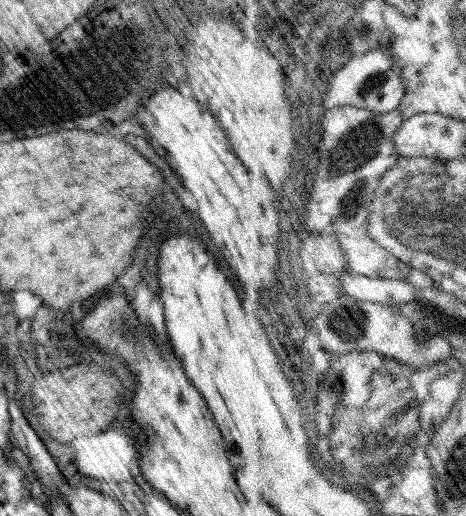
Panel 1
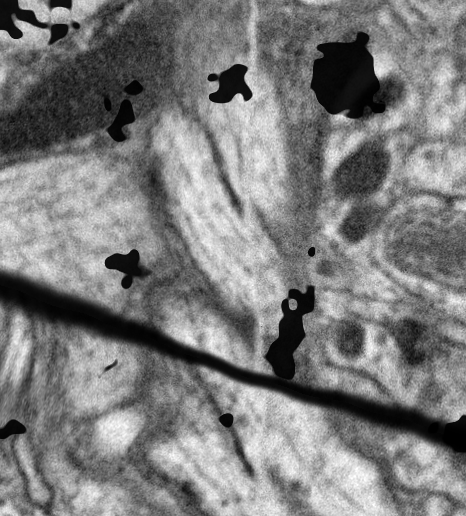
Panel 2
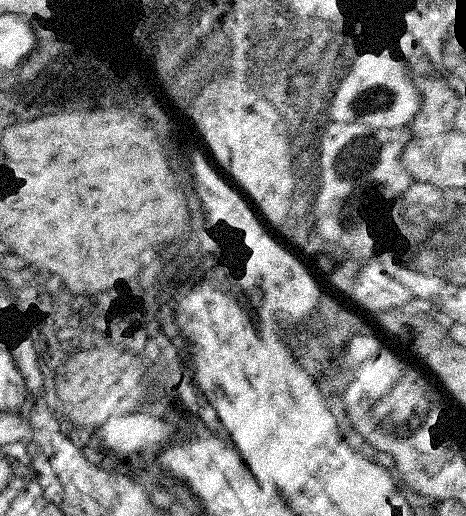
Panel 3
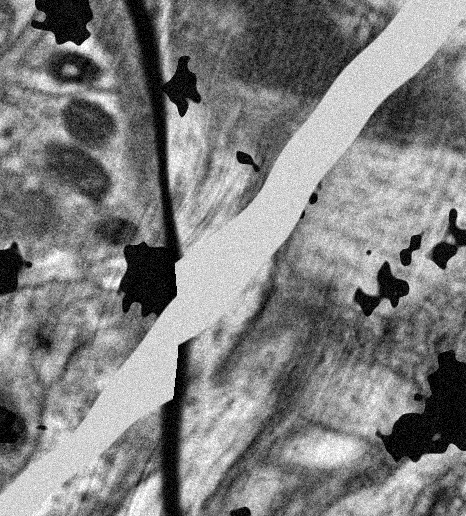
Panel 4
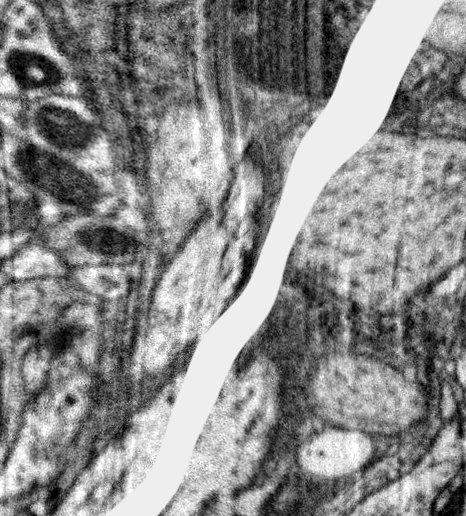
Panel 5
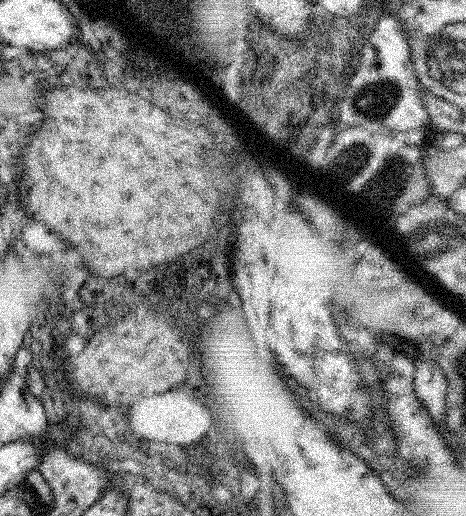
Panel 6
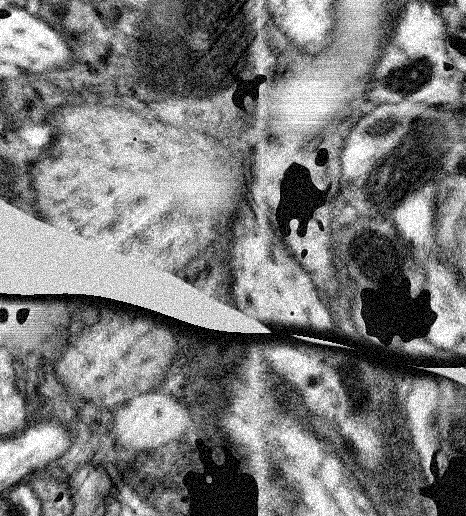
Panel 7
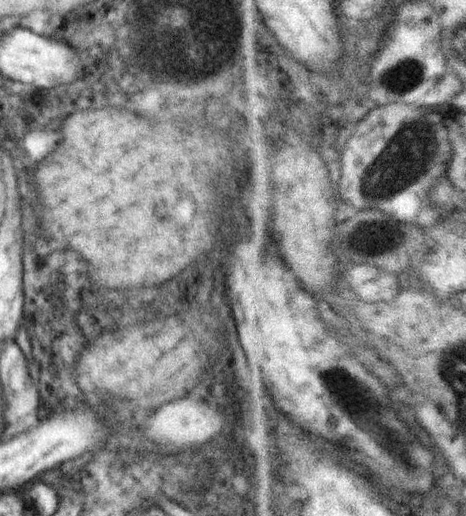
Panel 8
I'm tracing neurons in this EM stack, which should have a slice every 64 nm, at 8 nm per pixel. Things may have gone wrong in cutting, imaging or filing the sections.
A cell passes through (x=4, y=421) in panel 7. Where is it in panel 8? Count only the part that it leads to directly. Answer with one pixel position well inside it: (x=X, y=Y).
(x=21, y=393)

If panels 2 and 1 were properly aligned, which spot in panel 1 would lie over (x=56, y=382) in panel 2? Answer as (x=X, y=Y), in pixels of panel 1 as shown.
(x=39, y=420)

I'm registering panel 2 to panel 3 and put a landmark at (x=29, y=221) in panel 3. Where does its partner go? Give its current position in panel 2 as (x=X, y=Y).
(x=10, y=262)

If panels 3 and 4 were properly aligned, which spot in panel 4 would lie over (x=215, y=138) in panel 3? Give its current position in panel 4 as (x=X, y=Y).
(x=202, y=115)

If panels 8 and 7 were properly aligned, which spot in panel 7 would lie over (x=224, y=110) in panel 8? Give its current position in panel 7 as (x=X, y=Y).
(x=237, y=115)

